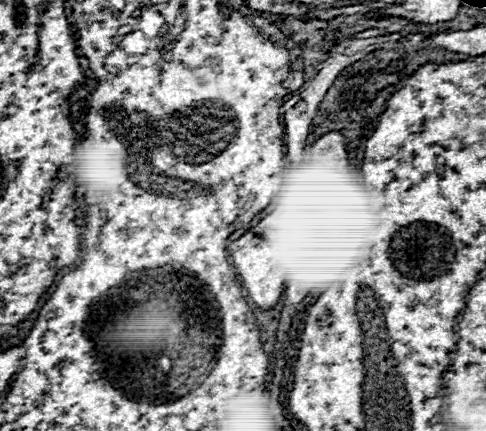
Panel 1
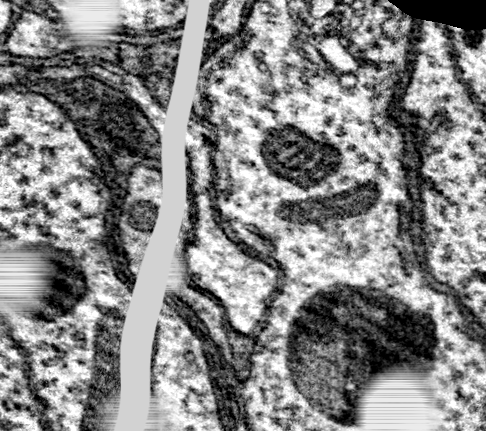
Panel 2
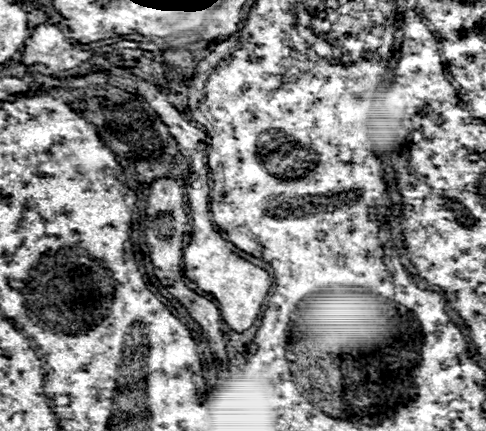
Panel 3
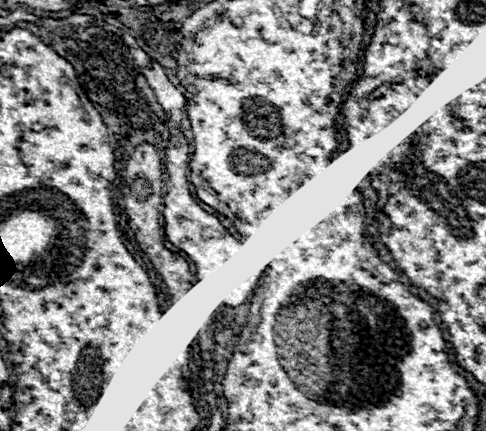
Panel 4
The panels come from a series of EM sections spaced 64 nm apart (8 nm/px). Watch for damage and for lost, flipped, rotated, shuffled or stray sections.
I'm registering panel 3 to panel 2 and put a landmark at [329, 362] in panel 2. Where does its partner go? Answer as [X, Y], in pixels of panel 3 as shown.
[324, 361]

